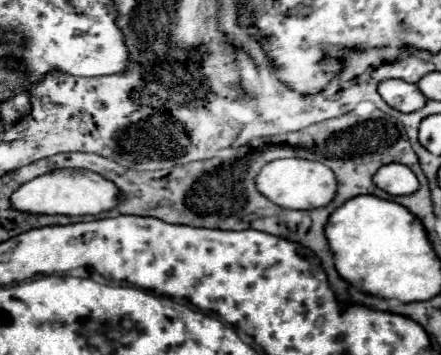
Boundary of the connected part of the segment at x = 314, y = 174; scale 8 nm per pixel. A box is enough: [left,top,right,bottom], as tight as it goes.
[257,158,337,210]

